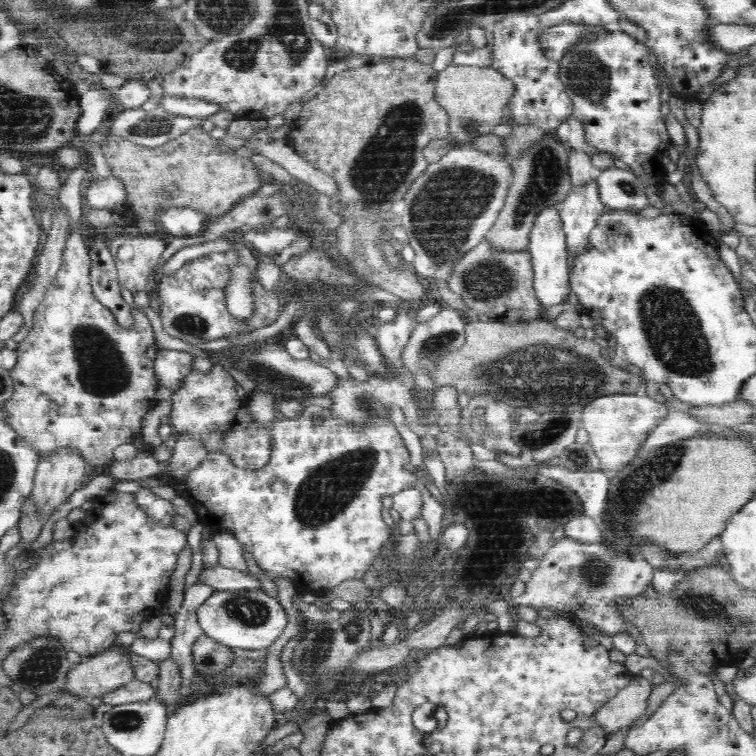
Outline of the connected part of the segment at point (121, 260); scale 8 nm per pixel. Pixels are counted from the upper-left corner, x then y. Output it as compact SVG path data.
M116 233L109 238L120 285L132 293L148 290L153 284L153 268L167 248L166 242L152 235Z

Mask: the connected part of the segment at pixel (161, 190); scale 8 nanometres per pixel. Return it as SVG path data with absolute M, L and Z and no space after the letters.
M198 124L196 128L192 126L184 134L156 148L148 148L114 134L107 134L107 143L100 147L111 170L111 176L124 183L127 200L122 213L126 210L128 212L126 216L138 214L146 220L152 220L154 216L157 216L159 220L164 210L182 207L202 211L204 215L211 216L211 218L220 217L229 213L243 197L254 194L263 186L262 181L258 180L260 170L254 168L254 163L248 157L240 157L238 160L238 157L232 156L232 152L218 152L216 146L218 146L218 140L210 138L210 133L204 132Z

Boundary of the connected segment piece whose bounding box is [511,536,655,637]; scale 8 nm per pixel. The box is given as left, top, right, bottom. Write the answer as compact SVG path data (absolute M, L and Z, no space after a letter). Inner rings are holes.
M565 536L541 556L538 567L525 584L524 593L511 600L514 604L532 606L536 610L548 608L573 613L611 637L622 631L634 633L634 625L624 620L620 609L616 609L613 603L618 598L632 598L644 591L648 582L652 582L654 571L655 568L644 559L616 552L608 545L580 542Z

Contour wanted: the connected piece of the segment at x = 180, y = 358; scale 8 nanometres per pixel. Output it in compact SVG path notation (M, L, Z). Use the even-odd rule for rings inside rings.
M160 349L155 360L155 376L159 385L174 392L183 385L183 378L192 372L192 356L180 350Z

